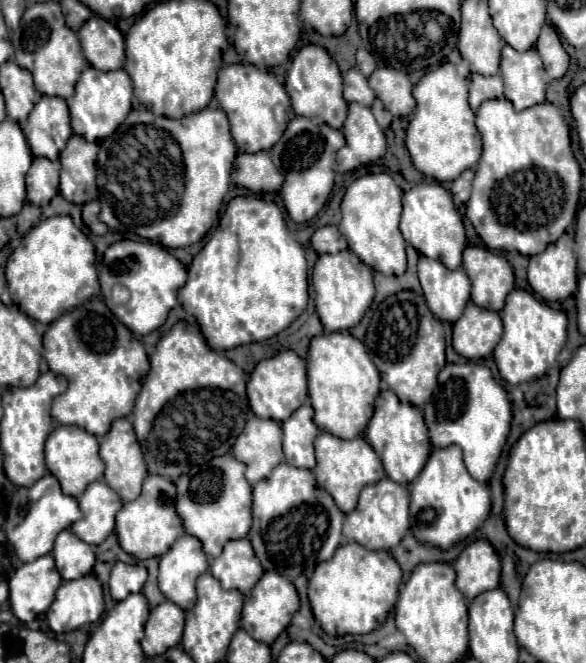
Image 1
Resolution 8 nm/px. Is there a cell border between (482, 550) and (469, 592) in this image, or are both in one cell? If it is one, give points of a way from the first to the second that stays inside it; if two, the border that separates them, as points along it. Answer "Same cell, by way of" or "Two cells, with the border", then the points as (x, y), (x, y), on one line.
Same cell, by way of (473, 557), (478, 583)

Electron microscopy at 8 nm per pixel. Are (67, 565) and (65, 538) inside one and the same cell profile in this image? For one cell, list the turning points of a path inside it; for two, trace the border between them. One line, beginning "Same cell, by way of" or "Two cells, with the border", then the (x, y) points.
Same cell, by way of (61, 550)

